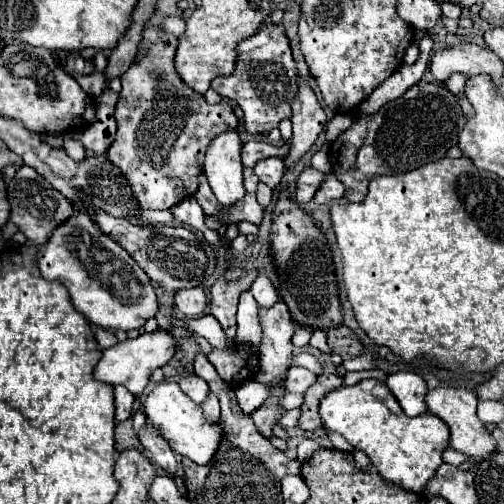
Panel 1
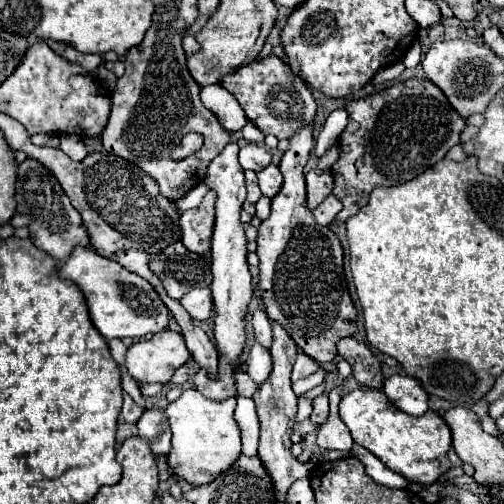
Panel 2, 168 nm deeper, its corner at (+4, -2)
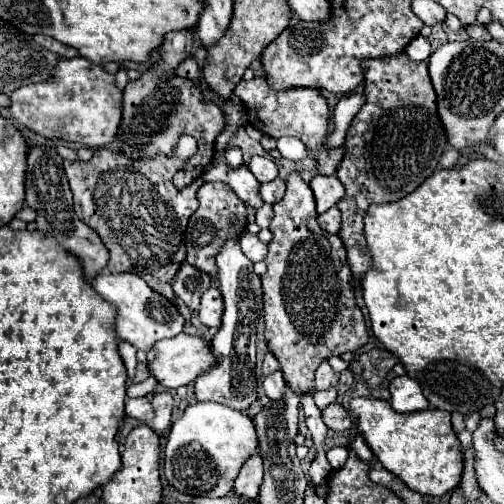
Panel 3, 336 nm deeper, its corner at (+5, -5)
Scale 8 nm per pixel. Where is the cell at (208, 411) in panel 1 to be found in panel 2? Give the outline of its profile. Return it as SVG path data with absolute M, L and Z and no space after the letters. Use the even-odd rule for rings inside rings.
M228 143L222 153L208 165L206 173L206 185L218 193L216 201L216 225L214 225L214 235L212 235L212 295L214 295L214 339L216 339L216 349L218 349L218 375L212 379L208 377L206 369L200 369L194 375L196 389L202 395L208 395L210 399L222 401L238 395L236 389L236 363L238 357L244 351L246 345L246 311L248 303L254 295L254 283L252 275L248 271L248 261L246 261L246 233L244 225L240 221L240 211L242 203L246 199L246 185L244 185L244 169L238 163L238 145Z

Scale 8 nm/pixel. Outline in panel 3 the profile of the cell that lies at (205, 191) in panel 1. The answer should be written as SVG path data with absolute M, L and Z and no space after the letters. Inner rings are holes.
M207 182L199 188L197 192L197 200L199 200L199 210L195 214L191 214L189 218L189 226L187 226L187 262L197 266L199 270L207 272L209 276L217 274L217 266L215 266L215 254L219 250L219 246L225 242L227 230L229 230L229 220L237 218L243 222L245 228L245 204L235 196L235 192L225 186L223 182Z

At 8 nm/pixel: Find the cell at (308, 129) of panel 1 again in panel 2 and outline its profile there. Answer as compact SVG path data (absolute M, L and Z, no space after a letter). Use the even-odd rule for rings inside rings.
M308 125L302 127L300 135L290 139L290 149L282 157L280 171L284 175L284 185L280 193L272 197L270 217L258 227L258 289L262 291L268 319L280 323L300 351L316 363L330 363L338 355L338 341L352 337L356 331L358 313L344 279L344 249L340 239L330 227L318 225L312 211L306 207L306 183L302 171L312 147L312 125Z

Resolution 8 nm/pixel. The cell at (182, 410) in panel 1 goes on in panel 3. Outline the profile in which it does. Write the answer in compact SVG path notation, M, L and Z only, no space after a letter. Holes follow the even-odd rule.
M191 402L183 416L173 422L165 448L167 482L189 496L227 496L249 454L257 450L253 420L243 412L215 402Z

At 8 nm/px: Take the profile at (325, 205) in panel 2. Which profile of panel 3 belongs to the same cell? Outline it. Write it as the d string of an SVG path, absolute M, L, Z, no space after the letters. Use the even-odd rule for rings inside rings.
M337 206L329 208L325 214L319 214L317 216L317 222L319 226L325 230L325 232L331 232L331 234L337 234L339 232L339 224L341 224L341 212Z

